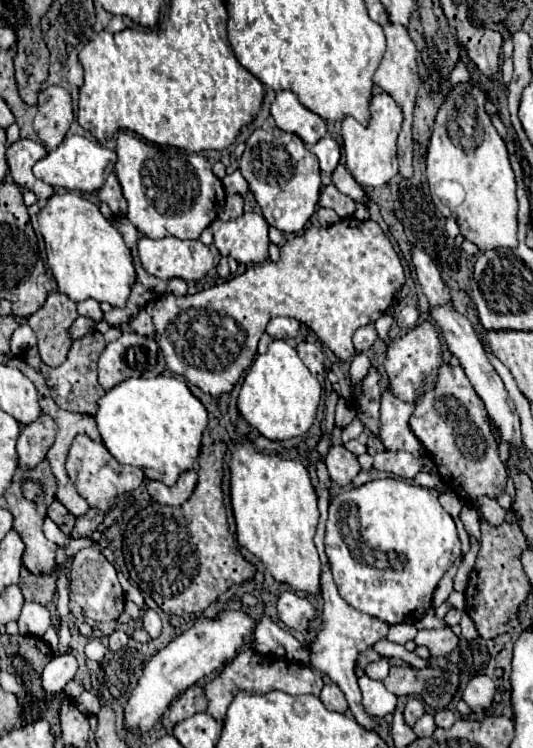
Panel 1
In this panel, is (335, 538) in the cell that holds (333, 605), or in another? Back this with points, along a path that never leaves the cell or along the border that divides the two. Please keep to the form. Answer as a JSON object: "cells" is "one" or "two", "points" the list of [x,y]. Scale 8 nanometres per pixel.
{"cells":"two","points":[[331,499],[328,521],[326,521],[325,550],[338,593],[356,611],[376,617],[376,619],[380,619],[380,621],[385,623]]}

